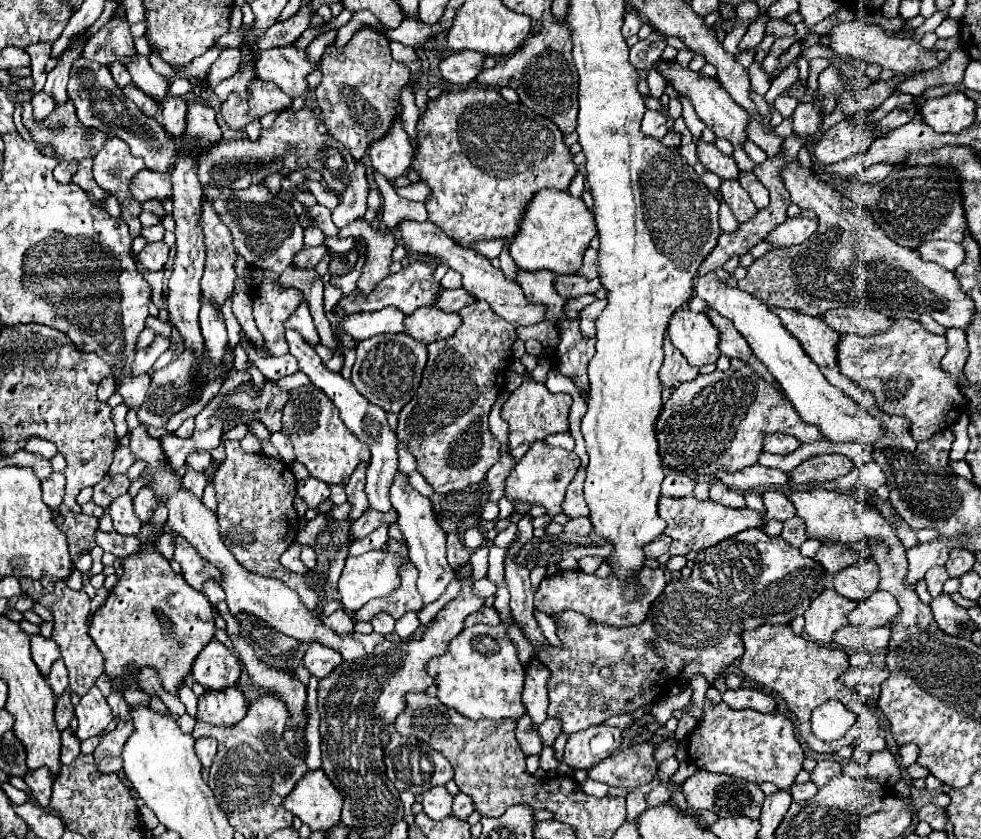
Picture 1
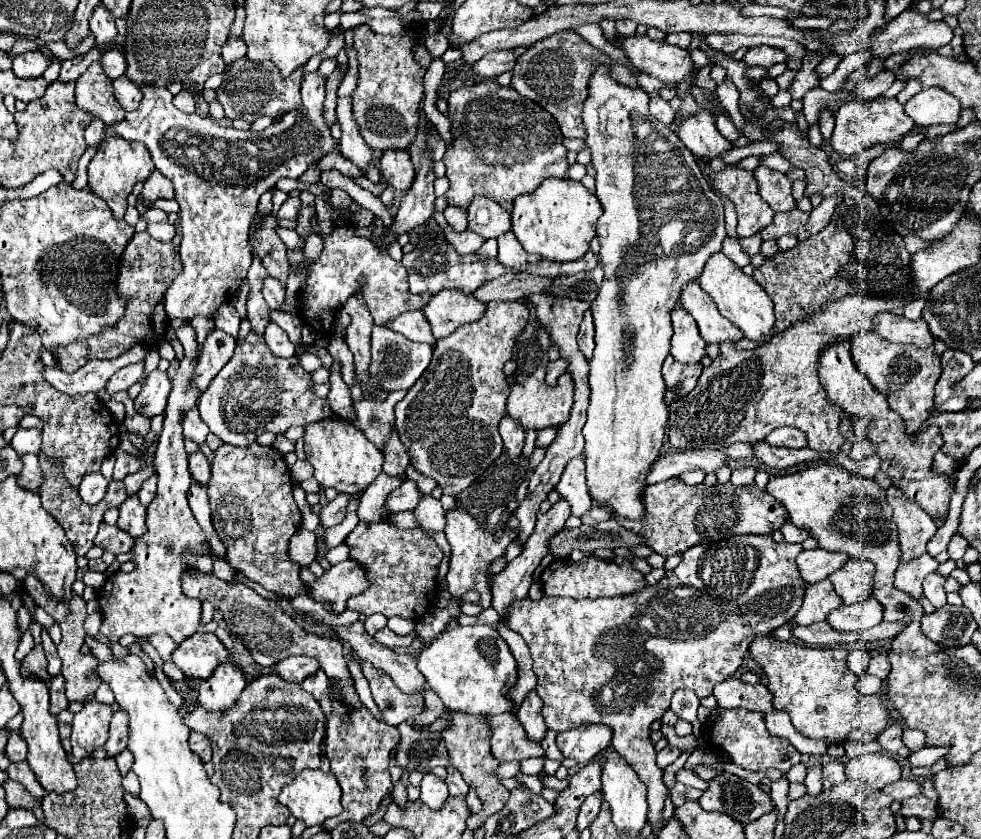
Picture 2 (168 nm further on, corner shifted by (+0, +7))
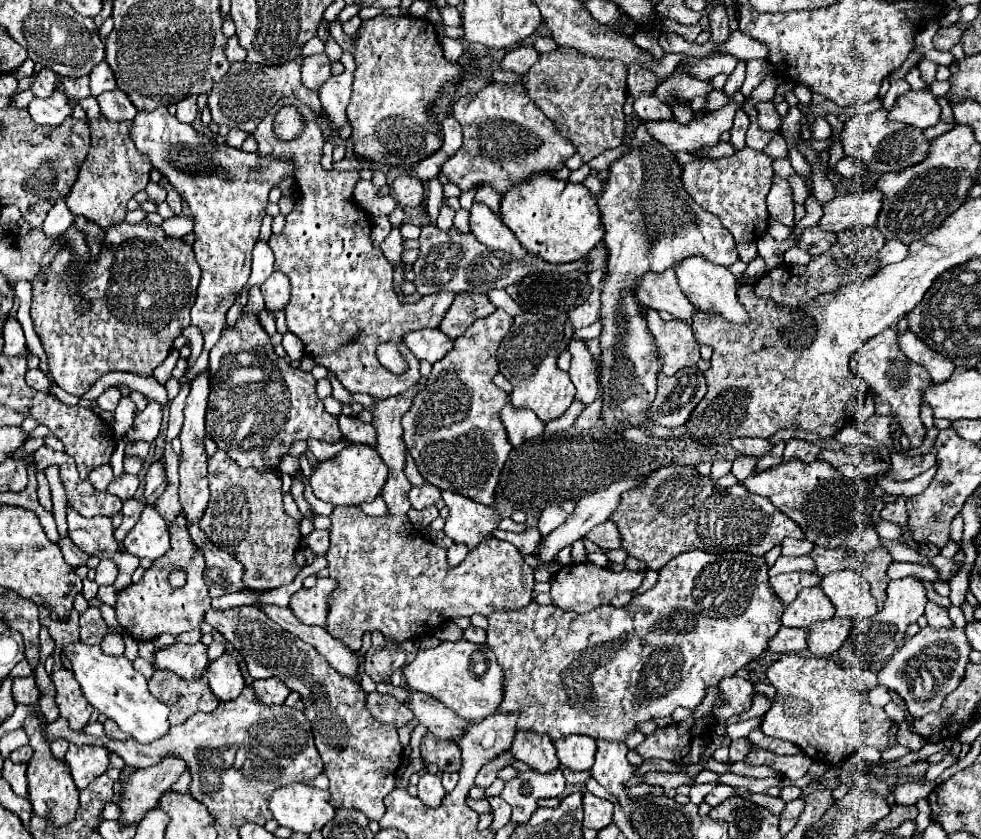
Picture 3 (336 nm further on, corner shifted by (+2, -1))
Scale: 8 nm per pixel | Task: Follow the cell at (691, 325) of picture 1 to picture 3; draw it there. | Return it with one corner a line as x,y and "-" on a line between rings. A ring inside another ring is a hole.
653,310
645,312
649,332
657,340
659,352
663,354
663,370
665,374
673,376
679,368
695,366
699,362
699,344
693,336
691,326
681,324
679,320
665,322

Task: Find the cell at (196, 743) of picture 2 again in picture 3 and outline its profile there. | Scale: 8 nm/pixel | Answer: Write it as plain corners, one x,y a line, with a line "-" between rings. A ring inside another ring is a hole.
167,756
155,766
139,768
123,782
123,798
119,802
123,814
119,822
141,822
141,818
155,808
157,796
161,796
161,792
167,792
185,770
187,762
179,756

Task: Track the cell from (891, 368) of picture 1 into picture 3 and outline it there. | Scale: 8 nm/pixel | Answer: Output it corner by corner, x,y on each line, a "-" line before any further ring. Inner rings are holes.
889,328
881,332
881,336
875,336
873,340
861,344
861,348
851,358
851,370
857,376
861,376
877,396
891,404
893,422
901,424
903,434
909,438
911,448
919,448
925,436
925,426
919,418
919,404
923,390
931,386
931,378
923,366
913,364
913,360
899,352
899,346
895,342
895,328

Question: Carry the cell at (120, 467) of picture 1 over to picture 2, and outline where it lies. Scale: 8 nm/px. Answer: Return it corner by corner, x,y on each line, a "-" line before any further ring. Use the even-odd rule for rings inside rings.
117,450
115,456
117,456
117,462
115,462
115,470
113,470
113,480
123,480
127,474
139,472
141,462
133,454

